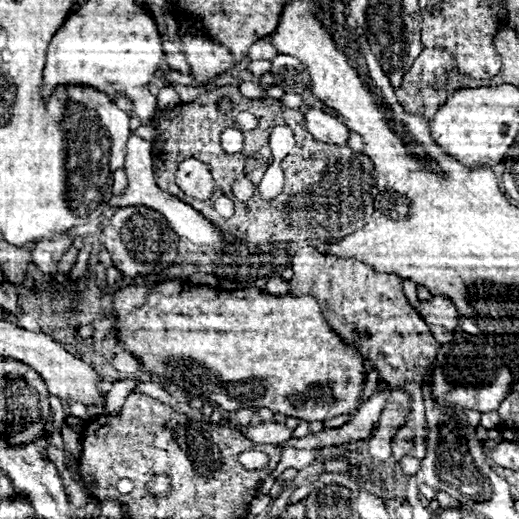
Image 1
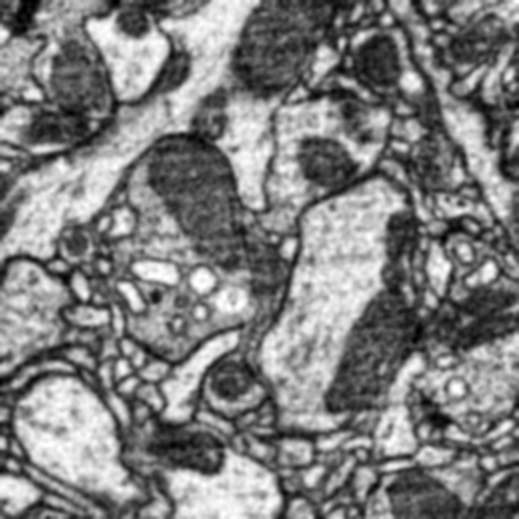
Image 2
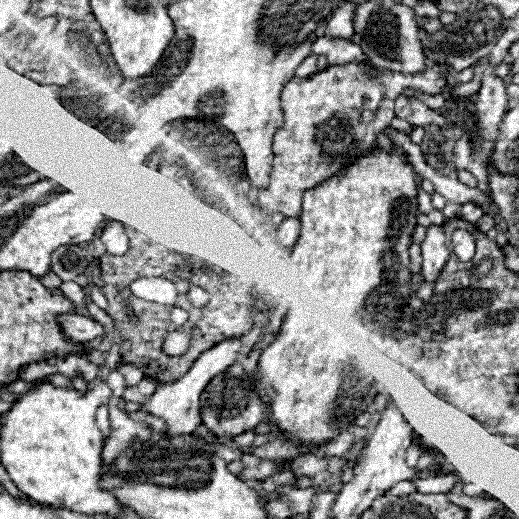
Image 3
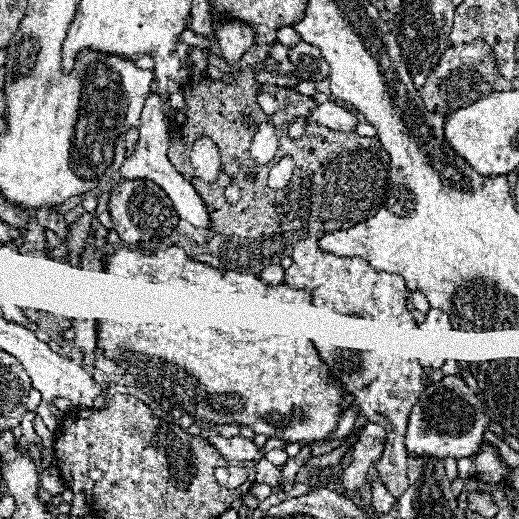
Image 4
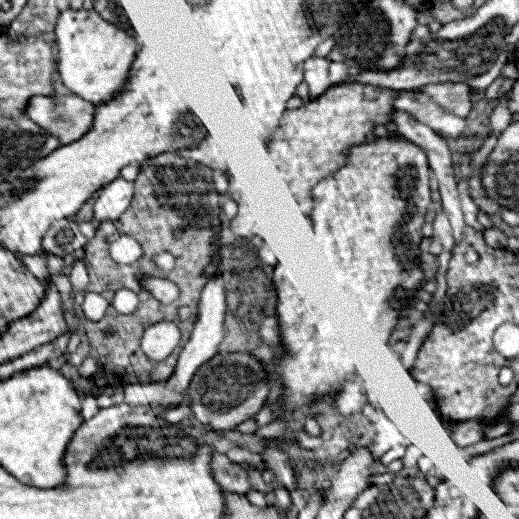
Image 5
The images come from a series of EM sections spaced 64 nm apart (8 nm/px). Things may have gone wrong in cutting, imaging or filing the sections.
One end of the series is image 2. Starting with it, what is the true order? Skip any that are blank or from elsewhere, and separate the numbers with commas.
2, 3, 4, 1, 5

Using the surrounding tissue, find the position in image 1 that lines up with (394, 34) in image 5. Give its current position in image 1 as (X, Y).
(474, 387)

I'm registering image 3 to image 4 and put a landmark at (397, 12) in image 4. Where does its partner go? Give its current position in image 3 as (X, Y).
(2, 188)

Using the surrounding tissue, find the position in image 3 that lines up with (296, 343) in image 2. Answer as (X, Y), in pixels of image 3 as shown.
(295, 356)

